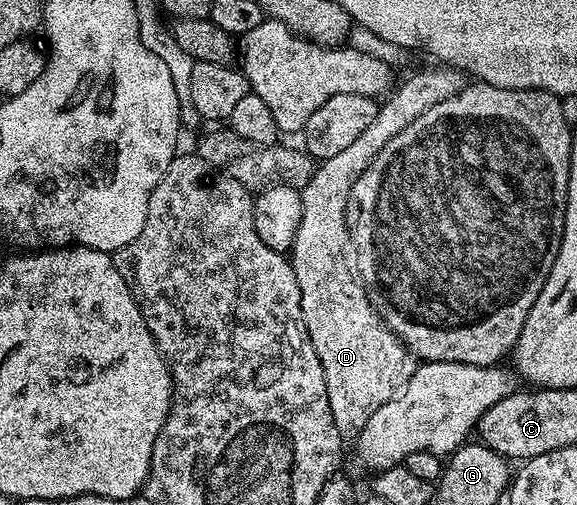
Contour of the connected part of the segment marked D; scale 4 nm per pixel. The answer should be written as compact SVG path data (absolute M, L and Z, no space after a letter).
M432 65L436 67L428 67L425 71L416 71L404 84L397 86L395 90L391 92L379 104L374 121L370 121L368 128L356 138L355 141L350 144L346 149L342 149L342 153L337 153L335 157L330 157L329 159L323 160L313 170L310 181L305 187L300 191L300 200L302 201L302 221L298 221L298 233L294 237L292 246L290 248L290 262L292 268L294 269L294 277L298 277L298 289L300 290L300 296L302 297L302 311L303 320L306 321L307 332L310 333L311 344L314 345L315 353L318 354L318 359L323 365L323 375L326 377L327 381L327 396L330 397L330 409L333 414L335 427L338 429L340 435L346 439L352 439L357 436L367 423L368 419L382 407L382 405L390 402L396 396L401 393L406 384L409 383L411 375L415 372L418 363L415 355L405 346L403 342L385 324L382 322L380 315L375 309L373 309L372 302L369 300L367 294L365 294L363 286L355 278L352 279L350 276L344 272L344 251L346 255L346 248L349 246L348 241L348 226L346 225L346 205L348 204L348 194L350 189L354 185L354 181L361 175L361 173L368 168L370 161L376 156L382 149L382 145L386 145L386 141L390 137L394 137L398 133L402 133L402 129L406 129L406 125L410 125L410 121L414 121L414 117L418 117L426 109L430 109L430 105L438 105L438 101L446 101L446 97L454 97L461 91L466 85L466 75L465 72L460 71L456 67L450 67L447 65Z

